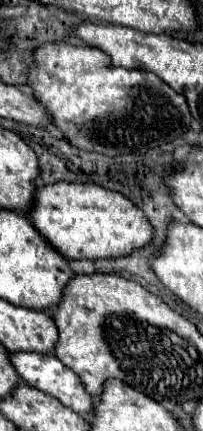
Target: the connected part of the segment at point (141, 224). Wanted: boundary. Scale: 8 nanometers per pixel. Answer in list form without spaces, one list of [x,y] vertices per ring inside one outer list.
[[[58,181],[36,189],[28,213],[34,229],[68,259],[120,257],[152,241],[152,225],[144,213],[122,193],[100,185]]]

